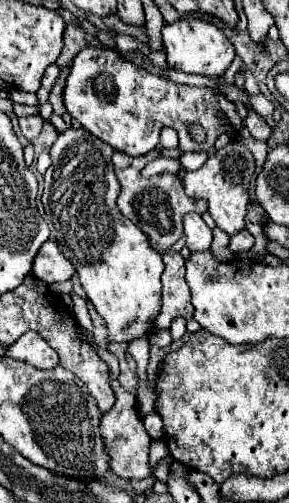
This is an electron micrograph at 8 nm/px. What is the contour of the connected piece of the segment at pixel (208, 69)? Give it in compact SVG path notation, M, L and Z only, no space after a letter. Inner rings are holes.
M178 19L176 23L166 23L162 29L164 37L164 51L168 55L168 67L180 69L184 73L196 73L206 77L222 77L226 69L230 67L236 51L234 45L228 41L222 29L218 29L214 23L202 21L202 19Z

